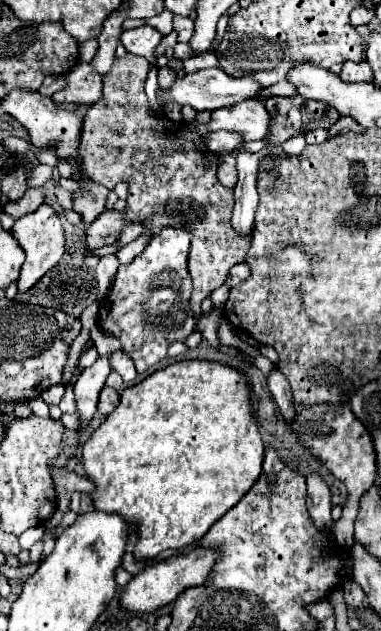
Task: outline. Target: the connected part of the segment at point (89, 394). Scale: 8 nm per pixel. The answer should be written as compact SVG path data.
M98 358L88 370L84 370L78 380L74 382L74 394L76 394L76 414L80 416L80 424L76 432L82 432L90 426L90 420L96 412L98 394L104 388L106 376L110 374L110 362L108 358Z

